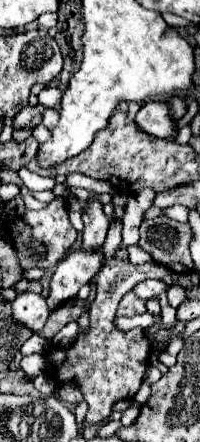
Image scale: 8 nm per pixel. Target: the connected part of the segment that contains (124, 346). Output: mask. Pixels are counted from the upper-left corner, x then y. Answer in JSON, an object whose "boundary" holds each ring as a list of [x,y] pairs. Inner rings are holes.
{"boundary":[[[118,256],[106,262],[96,276],[96,300],[90,306],[90,328],[86,336],[80,336],[68,348],[52,348],[46,354],[46,374],[58,384],[74,382],[82,390],[84,400],[88,402],[88,414],[84,418],[86,426],[108,418],[112,412],[112,404],[118,400],[132,400],[142,384],[150,358],[150,342],[138,328],[128,332],[118,330],[114,318],[122,296],[146,278],[156,278],[162,280],[166,286],[174,286],[174,272],[164,264],[150,262],[134,266],[130,264],[130,260]]]}

